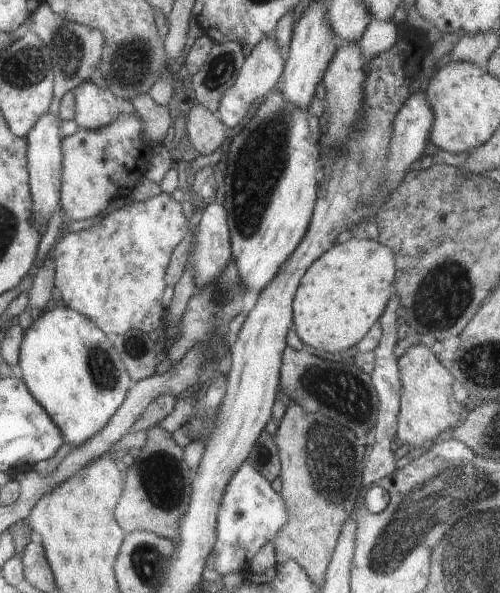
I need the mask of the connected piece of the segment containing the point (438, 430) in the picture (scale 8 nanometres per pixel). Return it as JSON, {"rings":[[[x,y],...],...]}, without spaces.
{"rings":[[[422,342],[408,348],[400,358],[397,358],[397,361],[401,386],[396,439],[399,444],[420,448],[436,440],[442,432],[461,423],[461,408],[452,392],[453,376],[440,363],[437,354]]]}

